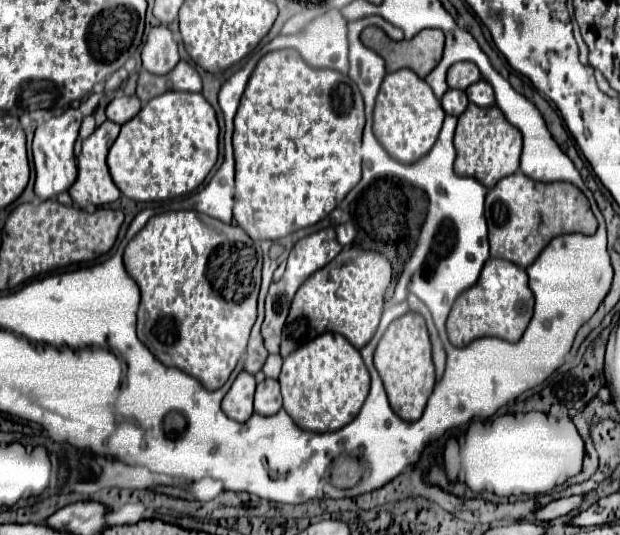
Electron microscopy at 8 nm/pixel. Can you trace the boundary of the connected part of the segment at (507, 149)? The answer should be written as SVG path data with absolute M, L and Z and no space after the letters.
M469 103L467 111L459 117L455 131L455 173L463 177L473 177L491 189L499 179L515 173L519 169L521 157L521 131L515 129L503 115L499 107L477 107Z

